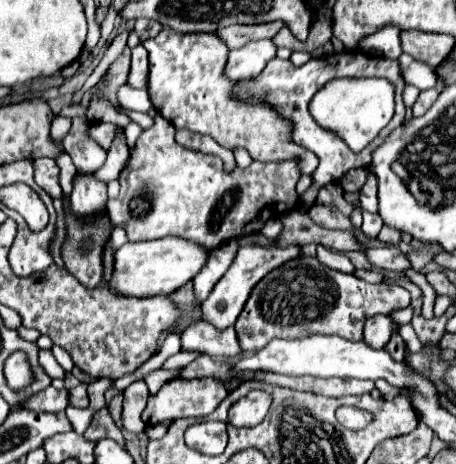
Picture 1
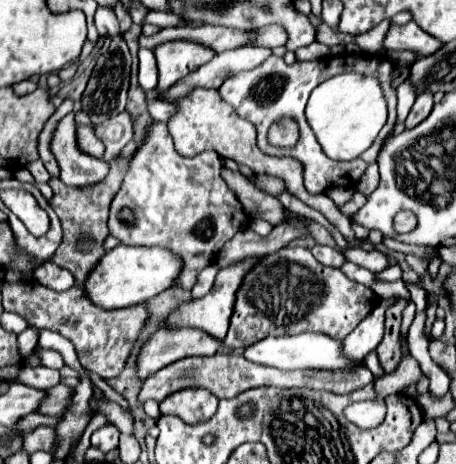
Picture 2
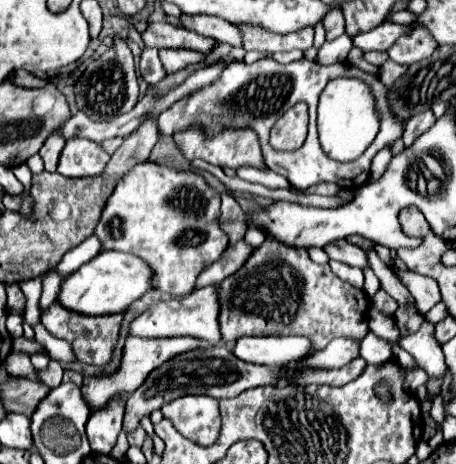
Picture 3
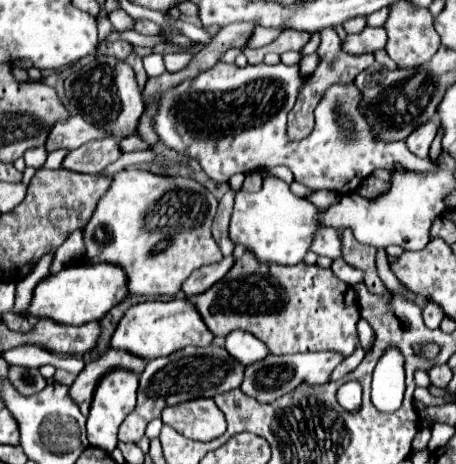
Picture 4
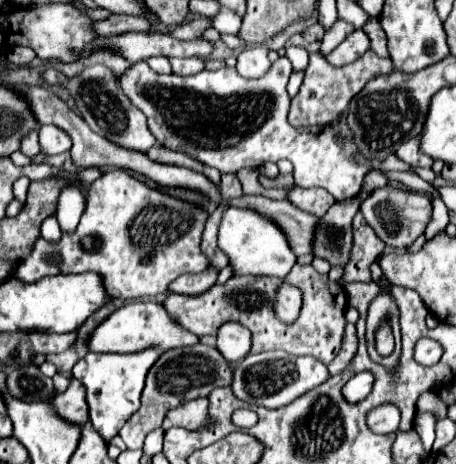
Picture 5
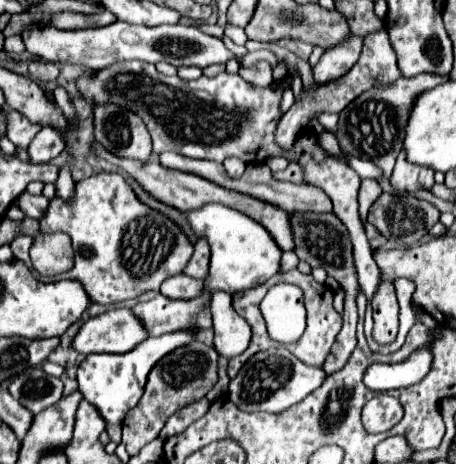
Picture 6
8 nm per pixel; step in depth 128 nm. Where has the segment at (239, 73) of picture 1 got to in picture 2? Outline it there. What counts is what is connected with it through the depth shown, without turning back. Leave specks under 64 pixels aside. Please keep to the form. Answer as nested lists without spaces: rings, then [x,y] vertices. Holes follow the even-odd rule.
[[[242,46],[238,50],[220,52],[208,64],[204,64],[202,68],[198,68],[196,72],[192,72],[190,76],[182,78],[180,84],[176,84],[170,90],[170,94],[174,98],[180,98],[180,96],[188,94],[196,86],[202,86],[202,88],[220,88],[220,84],[228,76],[260,66],[270,54],[272,54],[272,50],[270,48],[262,48],[262,46]]]

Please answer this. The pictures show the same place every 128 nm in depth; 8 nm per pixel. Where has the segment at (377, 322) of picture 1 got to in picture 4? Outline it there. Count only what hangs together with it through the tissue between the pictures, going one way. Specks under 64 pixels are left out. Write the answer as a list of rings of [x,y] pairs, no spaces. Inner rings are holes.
[[[304,352],[304,354],[292,354],[292,356],[274,356],[246,366],[246,376],[240,386],[242,392],[248,396],[254,396],[260,402],[272,402],[288,392],[292,392],[300,384],[324,384],[330,380],[332,370],[344,360],[340,352]]]

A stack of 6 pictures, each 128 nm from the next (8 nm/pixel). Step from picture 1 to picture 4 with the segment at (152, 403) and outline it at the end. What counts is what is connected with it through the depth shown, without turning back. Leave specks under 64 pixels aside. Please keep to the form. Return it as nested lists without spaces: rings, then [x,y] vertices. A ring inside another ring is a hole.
[[[196,398],[168,406],[162,412],[162,422],[172,426],[182,436],[200,442],[210,442],[226,430],[224,414],[212,398]]]

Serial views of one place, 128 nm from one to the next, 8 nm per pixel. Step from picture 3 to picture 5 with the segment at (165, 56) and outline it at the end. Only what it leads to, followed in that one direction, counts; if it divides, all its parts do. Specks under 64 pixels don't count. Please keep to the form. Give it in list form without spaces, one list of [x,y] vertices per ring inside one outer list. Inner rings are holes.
[[[184,58],[184,60],[170,60],[170,64],[172,64],[172,72],[178,76],[192,76],[194,72],[204,70],[204,60]]]

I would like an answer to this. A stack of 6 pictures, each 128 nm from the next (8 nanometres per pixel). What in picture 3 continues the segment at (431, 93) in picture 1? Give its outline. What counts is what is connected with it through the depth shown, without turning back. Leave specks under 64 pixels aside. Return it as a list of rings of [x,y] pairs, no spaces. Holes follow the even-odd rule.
[[[432,110],[420,112],[420,116],[412,116],[412,120],[408,120],[408,124],[404,124],[404,134],[402,134],[404,146],[410,146],[414,142],[414,138],[420,136],[422,132],[426,132],[434,122],[436,122],[436,118],[434,118]]]

